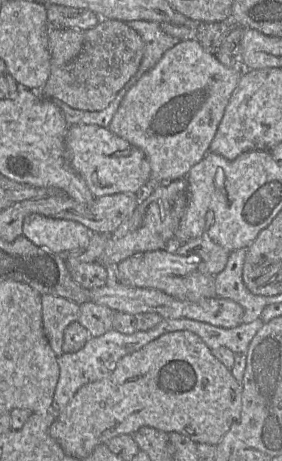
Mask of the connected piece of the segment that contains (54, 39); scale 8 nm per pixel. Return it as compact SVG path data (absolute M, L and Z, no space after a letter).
M51 28L49 31L49 51L51 65L64 66L81 51L84 31L75 28Z

